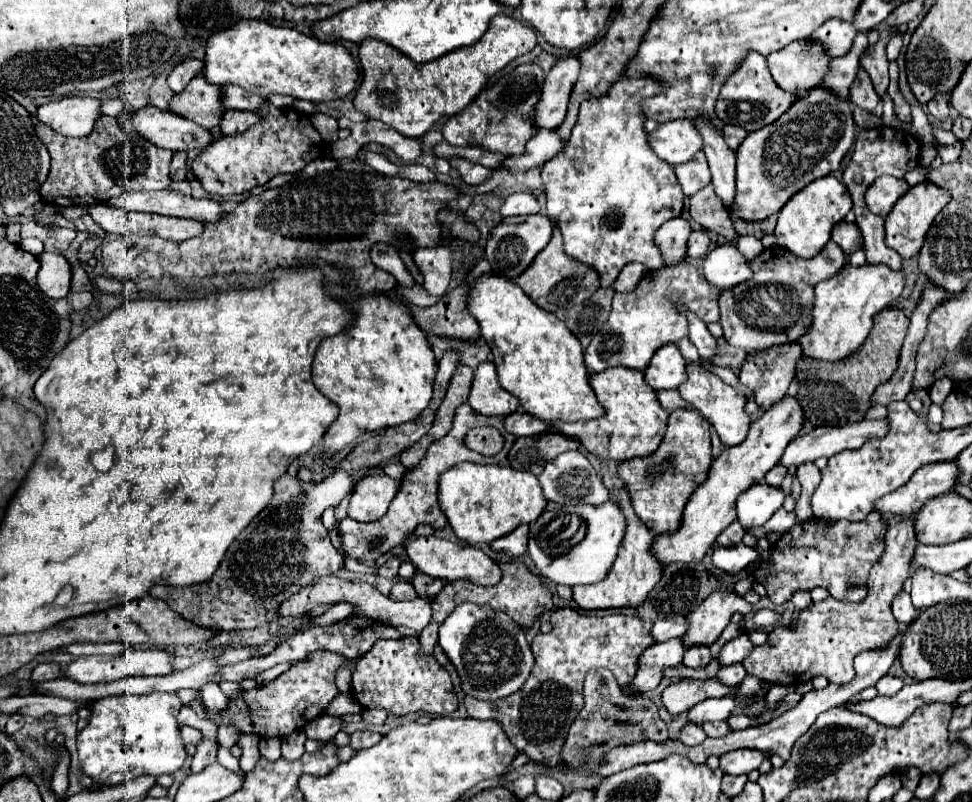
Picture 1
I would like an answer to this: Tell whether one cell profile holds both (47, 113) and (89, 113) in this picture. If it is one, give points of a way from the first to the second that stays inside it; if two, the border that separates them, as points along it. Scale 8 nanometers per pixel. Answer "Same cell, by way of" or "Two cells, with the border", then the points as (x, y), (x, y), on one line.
Same cell, by way of (68, 111)

